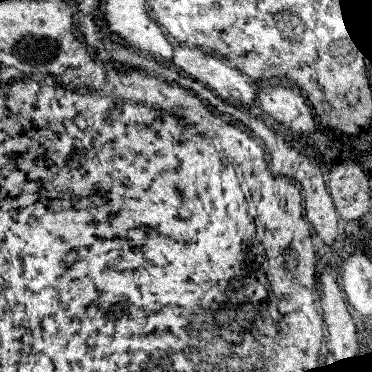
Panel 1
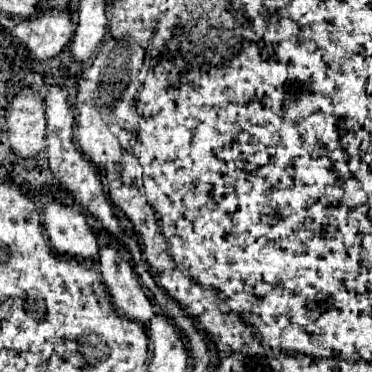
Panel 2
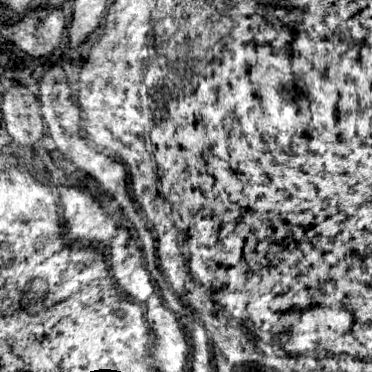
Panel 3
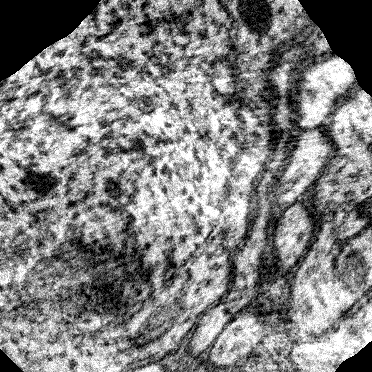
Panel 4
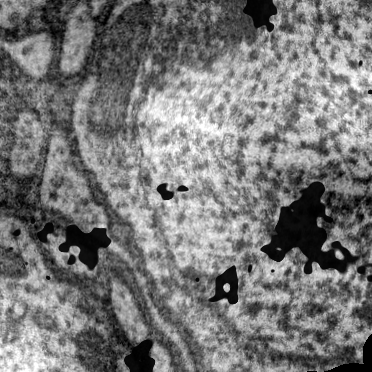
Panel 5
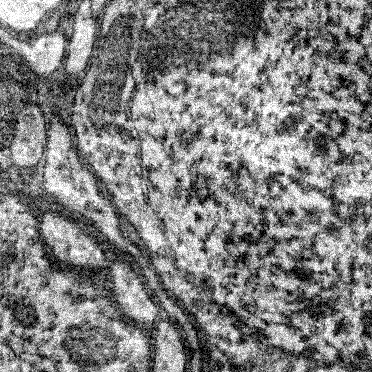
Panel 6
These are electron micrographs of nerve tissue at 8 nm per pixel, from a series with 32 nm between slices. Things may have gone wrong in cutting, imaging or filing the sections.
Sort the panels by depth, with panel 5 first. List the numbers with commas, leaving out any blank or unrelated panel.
5, 6, 2, 4, 1, 3

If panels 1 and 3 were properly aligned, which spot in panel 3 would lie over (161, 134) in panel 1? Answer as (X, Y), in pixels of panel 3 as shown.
(195, 246)

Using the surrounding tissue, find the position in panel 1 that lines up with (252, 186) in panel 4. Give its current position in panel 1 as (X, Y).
(220, 114)

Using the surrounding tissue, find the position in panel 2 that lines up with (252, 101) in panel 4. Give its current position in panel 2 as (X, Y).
(201, 302)

